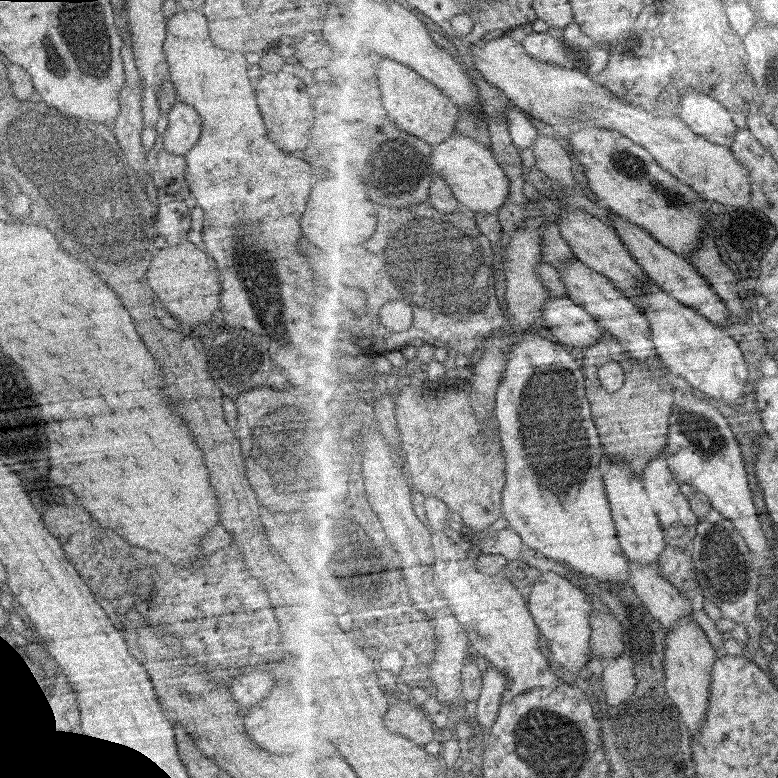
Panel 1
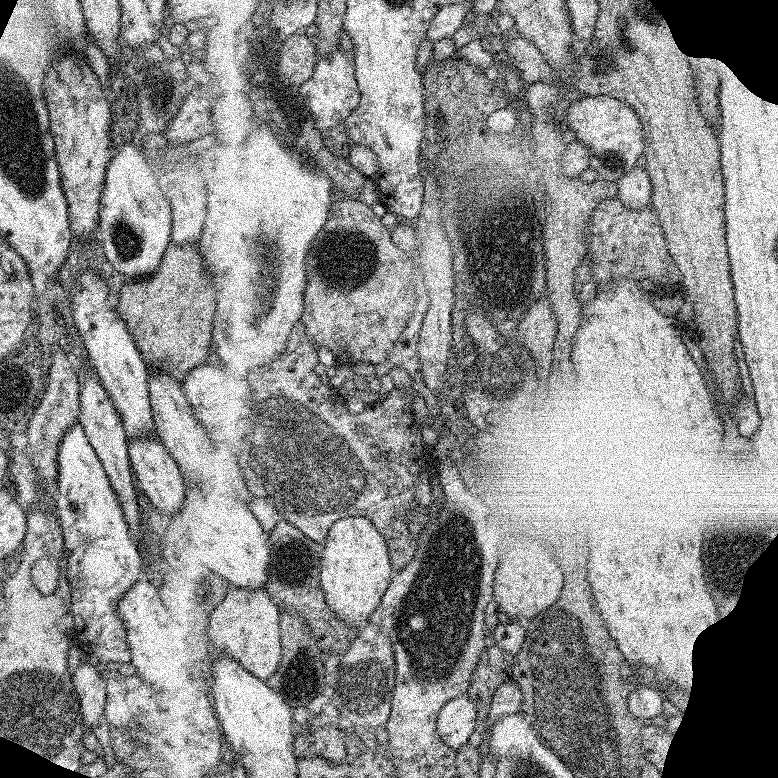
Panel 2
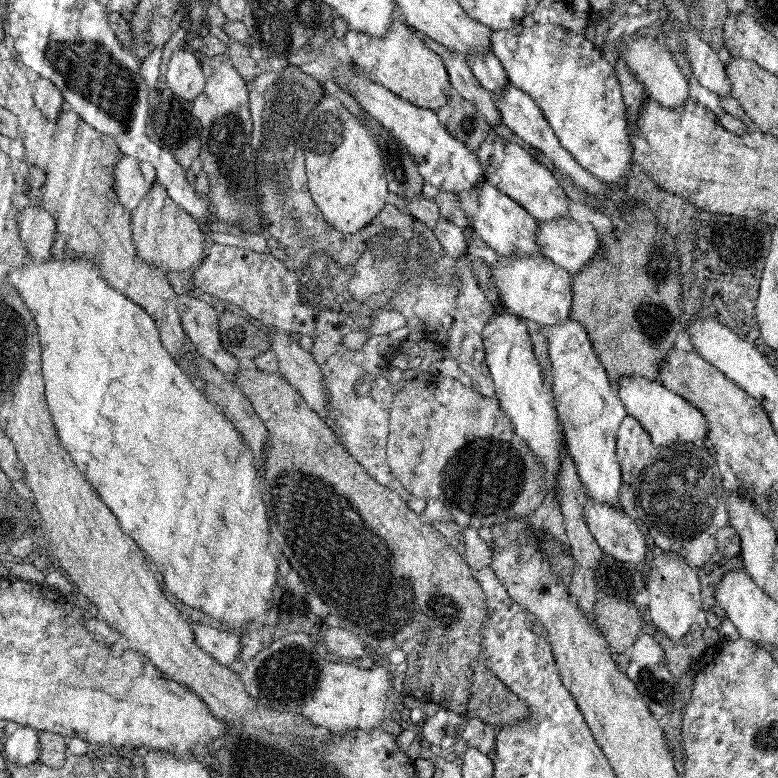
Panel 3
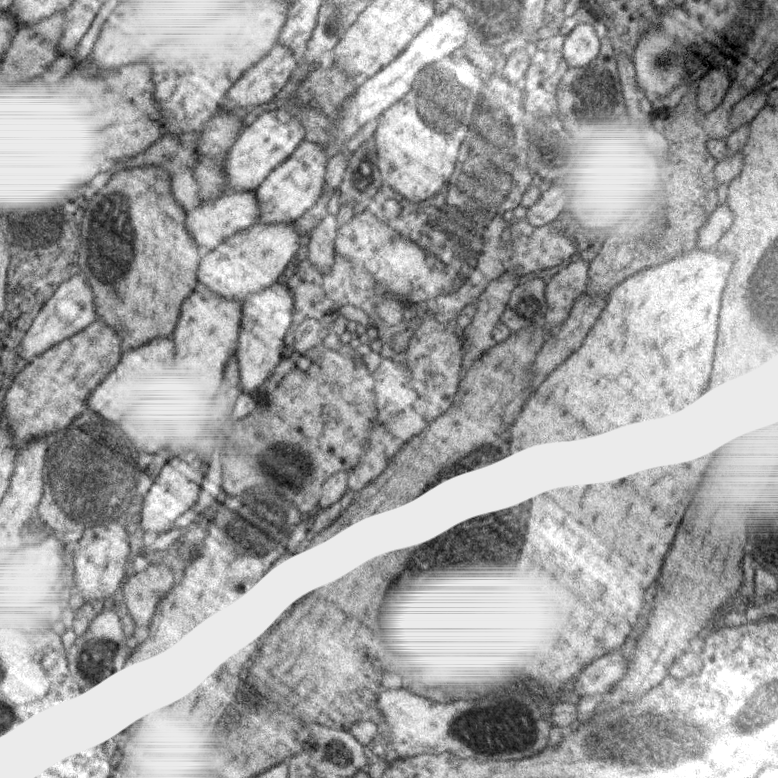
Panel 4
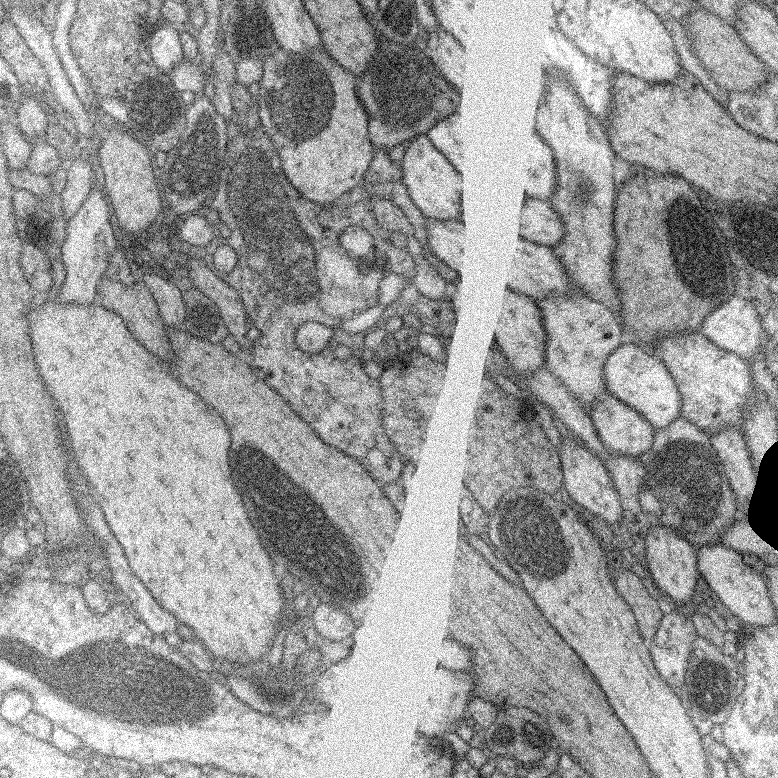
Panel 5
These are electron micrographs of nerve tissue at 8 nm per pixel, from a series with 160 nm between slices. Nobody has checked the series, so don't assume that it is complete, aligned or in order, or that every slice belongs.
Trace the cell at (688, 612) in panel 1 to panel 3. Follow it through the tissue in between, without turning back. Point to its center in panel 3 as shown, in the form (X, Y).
(618, 536)

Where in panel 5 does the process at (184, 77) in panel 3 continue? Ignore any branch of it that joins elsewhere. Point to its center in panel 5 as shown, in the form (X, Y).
(166, 48)

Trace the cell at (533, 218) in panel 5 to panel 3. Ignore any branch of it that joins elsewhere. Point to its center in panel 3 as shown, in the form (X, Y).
(570, 245)

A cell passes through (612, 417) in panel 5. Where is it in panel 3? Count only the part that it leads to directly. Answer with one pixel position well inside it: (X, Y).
(636, 452)

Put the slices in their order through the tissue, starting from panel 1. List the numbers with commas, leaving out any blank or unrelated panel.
1, 2, 3, 4, 5

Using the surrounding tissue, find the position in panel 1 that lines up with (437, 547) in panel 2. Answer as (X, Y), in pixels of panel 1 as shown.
(275, 263)

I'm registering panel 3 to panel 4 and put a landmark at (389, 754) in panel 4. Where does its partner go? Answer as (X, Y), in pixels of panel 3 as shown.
(402, 725)

